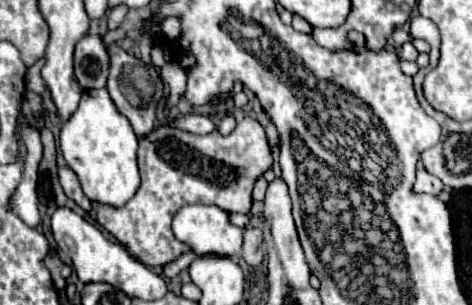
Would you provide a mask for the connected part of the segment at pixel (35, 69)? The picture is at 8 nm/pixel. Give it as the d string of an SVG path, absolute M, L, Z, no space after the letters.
M44 58L38 60L34 66L30 66L30 68L26 70L26 76L24 76L26 88L28 88L28 90L34 90L34 92L38 92L38 94L42 94L42 92L46 90L46 84L44 84L44 80L42 80L42 76L40 76L42 66L44 66Z

